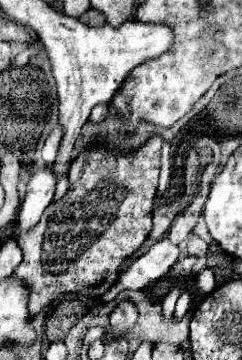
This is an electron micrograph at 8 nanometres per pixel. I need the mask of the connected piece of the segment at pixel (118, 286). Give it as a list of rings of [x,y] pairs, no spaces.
[[[163,237],[147,253],[133,259],[129,269],[119,273],[119,281],[101,299],[109,303],[125,289],[131,289],[131,291],[145,289],[149,283],[155,283],[161,277],[165,277],[167,271],[177,261],[177,257],[179,257],[179,247],[171,243],[167,237]]]

